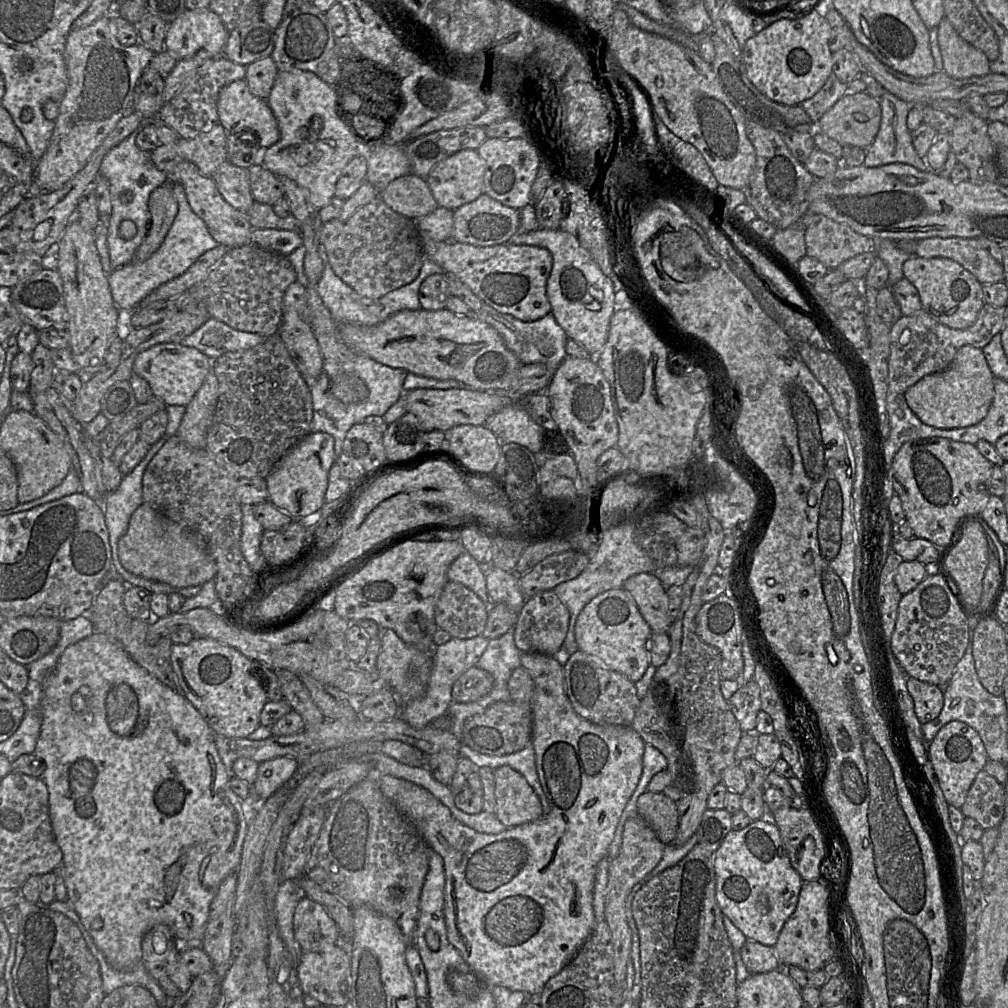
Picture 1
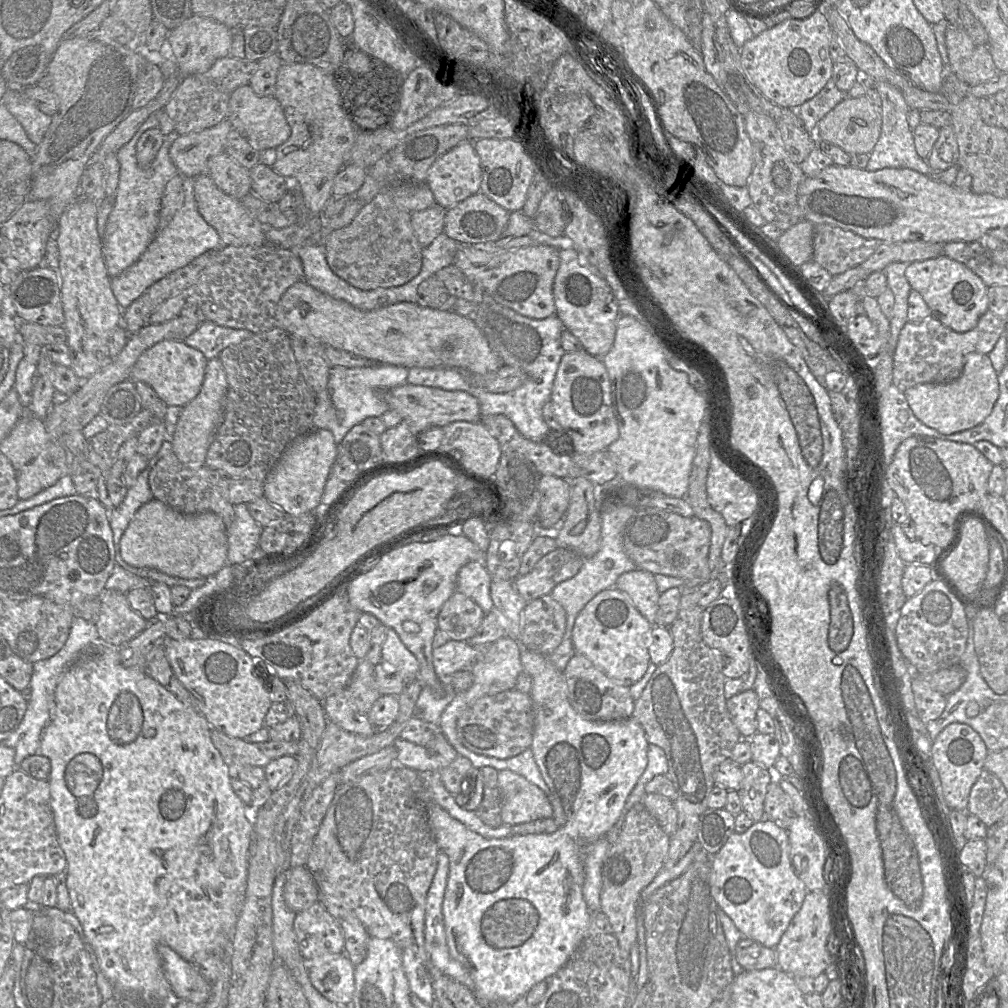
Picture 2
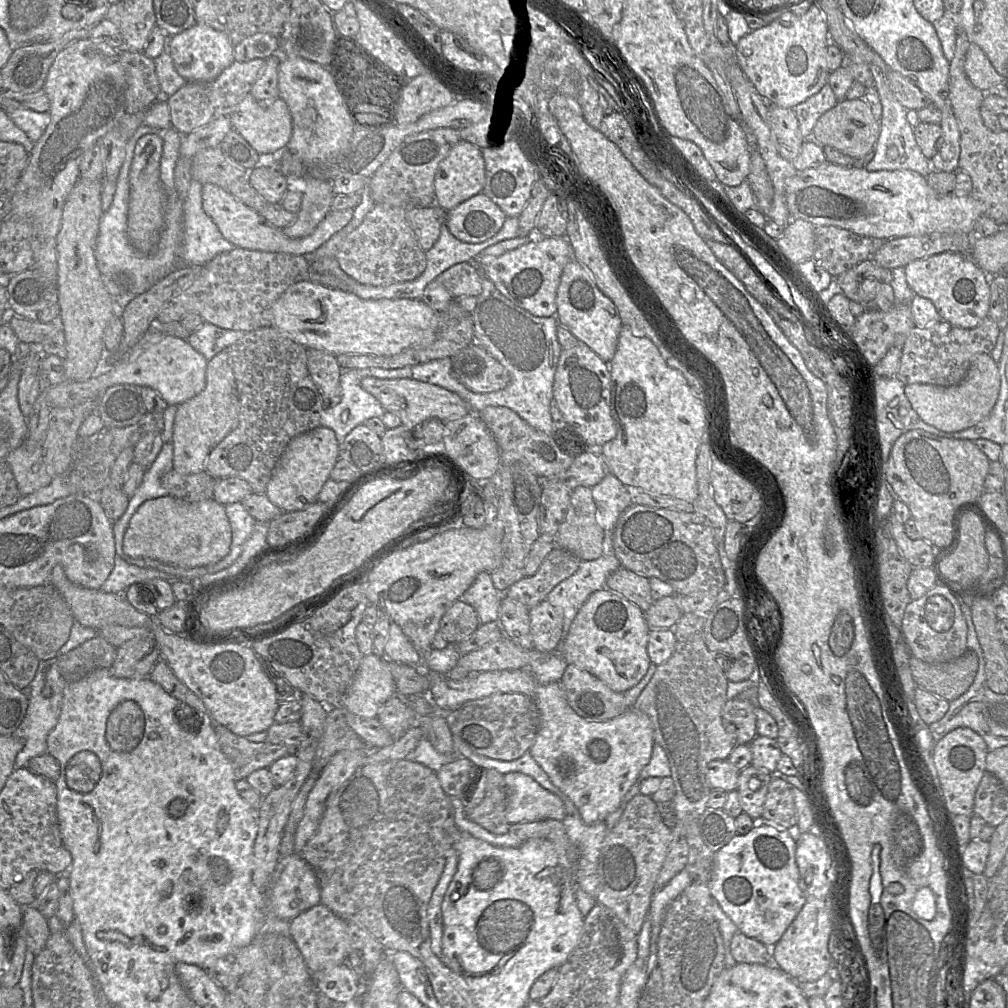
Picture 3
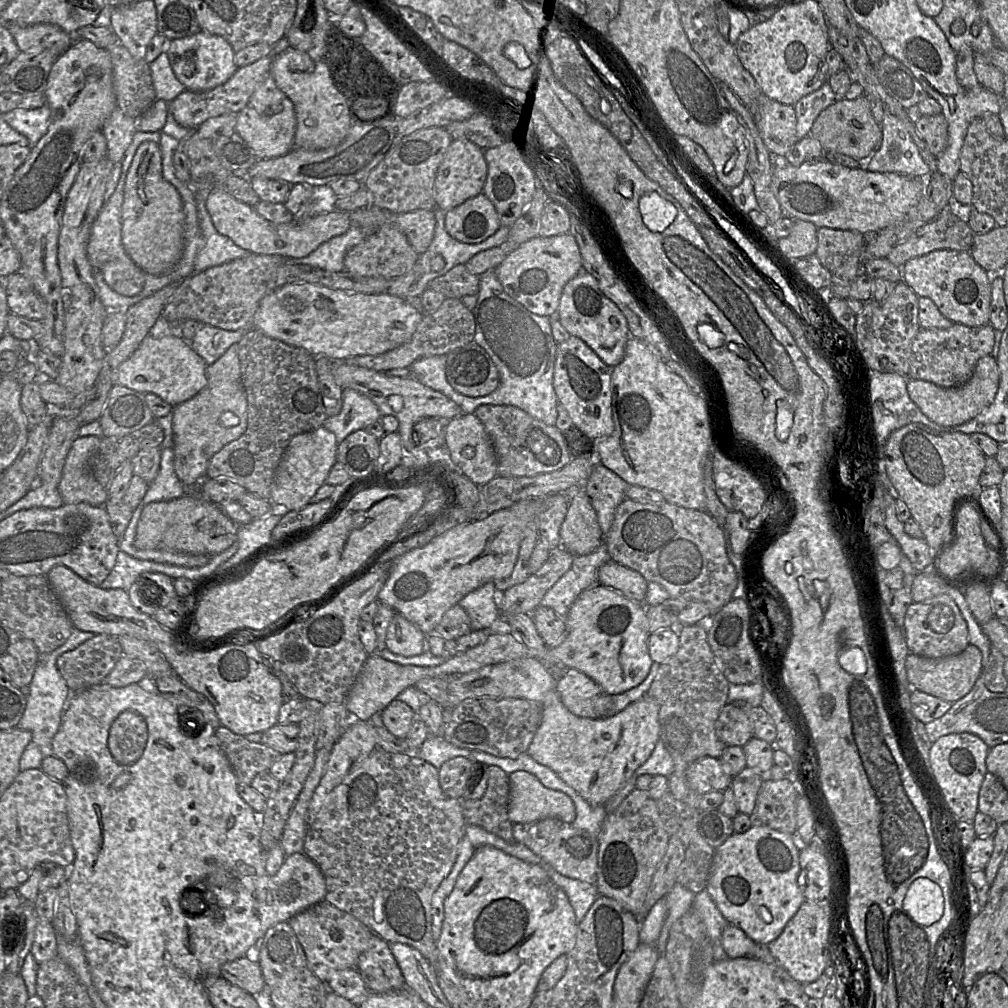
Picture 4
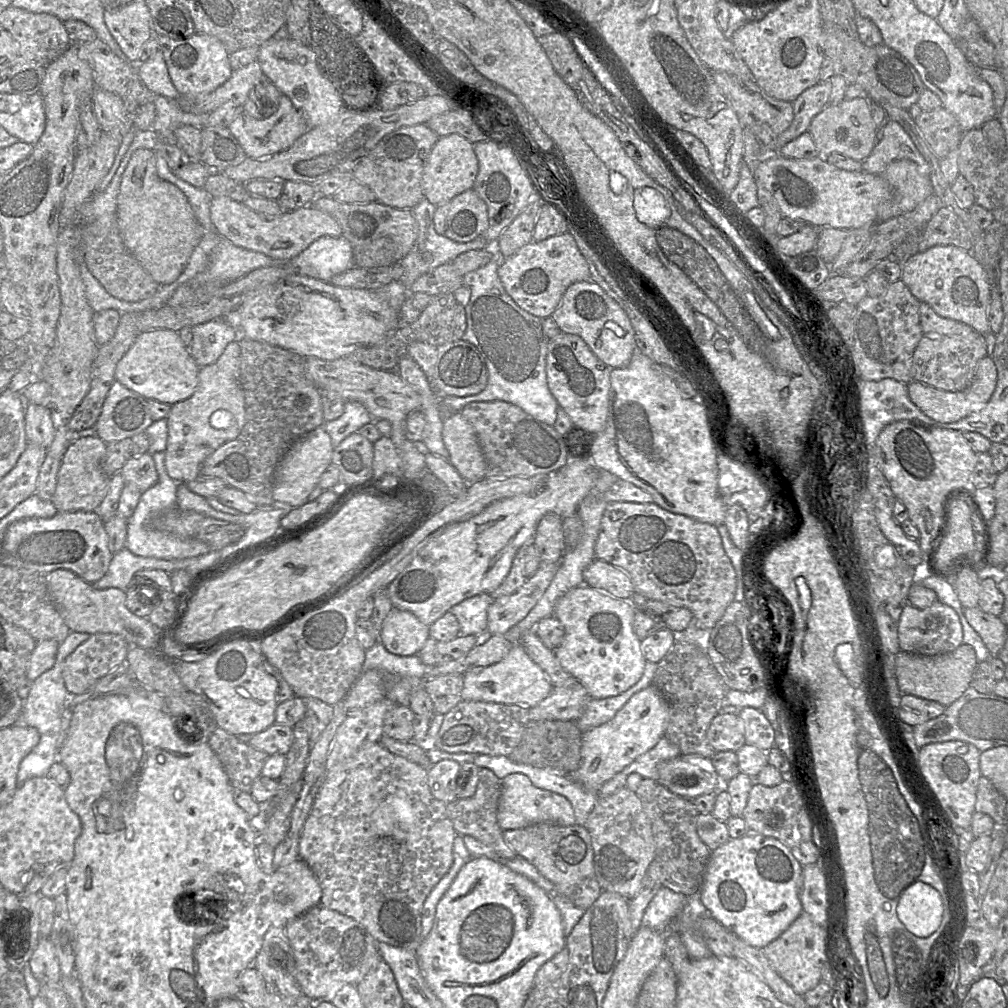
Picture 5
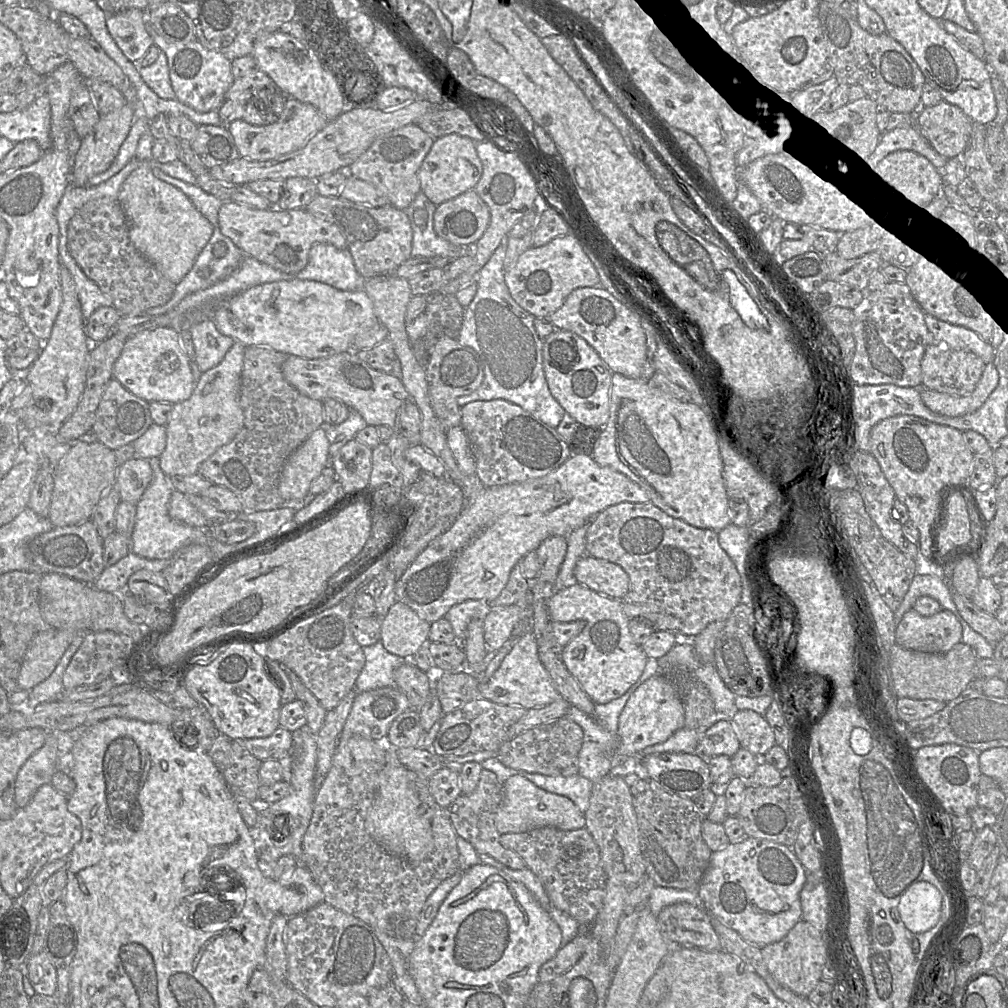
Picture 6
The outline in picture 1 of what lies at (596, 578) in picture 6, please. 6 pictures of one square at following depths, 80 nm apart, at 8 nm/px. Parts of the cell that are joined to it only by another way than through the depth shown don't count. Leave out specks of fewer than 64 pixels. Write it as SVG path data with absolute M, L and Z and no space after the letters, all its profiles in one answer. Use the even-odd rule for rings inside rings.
M653 573L628 578L623 589L630 593L652 633L667 633L672 625L668 615L667 588Z

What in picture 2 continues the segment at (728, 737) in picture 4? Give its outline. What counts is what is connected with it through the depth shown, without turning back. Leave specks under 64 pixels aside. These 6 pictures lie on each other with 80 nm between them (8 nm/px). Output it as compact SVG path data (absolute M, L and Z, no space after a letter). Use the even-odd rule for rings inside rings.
M754 689L739 692L727 700L731 719L743 739L750 739L758 732L757 711L759 708L759 699Z

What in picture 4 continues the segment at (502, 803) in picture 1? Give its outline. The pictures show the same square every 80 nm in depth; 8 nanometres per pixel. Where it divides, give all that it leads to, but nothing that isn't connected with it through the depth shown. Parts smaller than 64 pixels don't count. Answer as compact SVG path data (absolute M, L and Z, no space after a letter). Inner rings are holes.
M515 771L508 778L508 818L512 824L547 818L574 822L575 807L566 794L546 788L533 774L526 771Z

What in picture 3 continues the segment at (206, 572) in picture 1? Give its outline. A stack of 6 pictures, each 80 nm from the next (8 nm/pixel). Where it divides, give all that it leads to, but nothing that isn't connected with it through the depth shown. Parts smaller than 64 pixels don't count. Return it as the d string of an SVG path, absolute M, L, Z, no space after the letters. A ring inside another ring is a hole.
M167 495L140 505L123 537L123 551L135 559L150 558L184 568L214 564L224 558L232 542L225 505L213 499L187 502Z

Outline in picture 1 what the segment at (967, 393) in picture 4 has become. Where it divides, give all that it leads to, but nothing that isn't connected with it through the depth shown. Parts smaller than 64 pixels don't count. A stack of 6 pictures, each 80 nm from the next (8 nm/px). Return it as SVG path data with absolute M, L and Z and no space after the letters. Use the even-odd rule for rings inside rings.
M965 345L946 370L924 376L906 390L904 397L925 425L943 430L970 427L986 417L995 395L994 379L982 349Z

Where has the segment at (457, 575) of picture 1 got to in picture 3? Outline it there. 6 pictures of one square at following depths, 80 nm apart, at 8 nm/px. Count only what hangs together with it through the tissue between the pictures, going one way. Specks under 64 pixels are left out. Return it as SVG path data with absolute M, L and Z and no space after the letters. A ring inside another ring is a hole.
M481 572L460 599L474 608L480 625L498 621L502 593L492 581L491 574Z

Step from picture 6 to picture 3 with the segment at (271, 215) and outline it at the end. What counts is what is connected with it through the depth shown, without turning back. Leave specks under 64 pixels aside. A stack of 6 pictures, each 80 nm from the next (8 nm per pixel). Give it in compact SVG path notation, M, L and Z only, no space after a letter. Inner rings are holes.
M206 183L202 185L201 193L203 210L216 224L223 237L235 247L248 250L293 255L311 254L328 241L331 236L343 229L350 222L354 213L352 208L331 211L310 235L293 239L286 236L282 229L270 225L259 213L245 205L224 188Z

